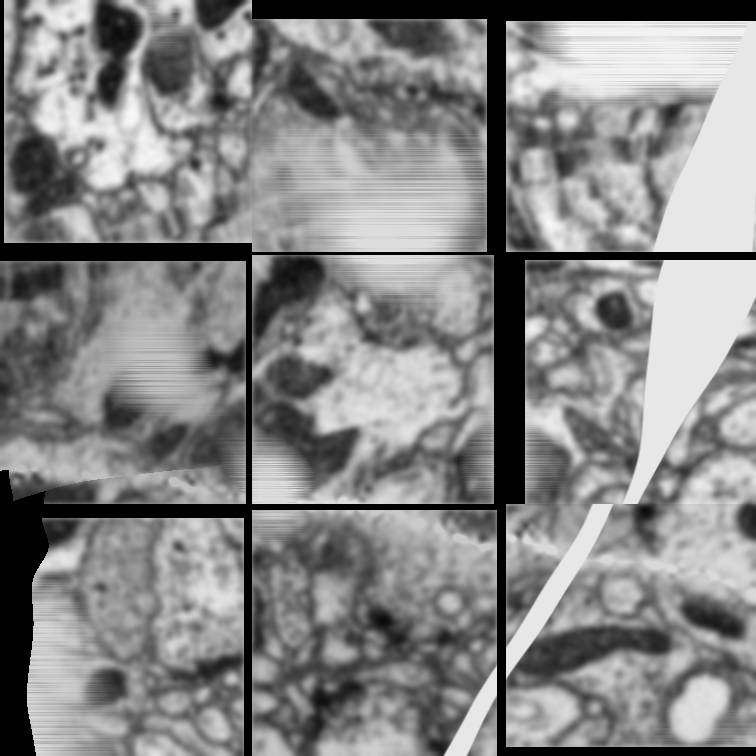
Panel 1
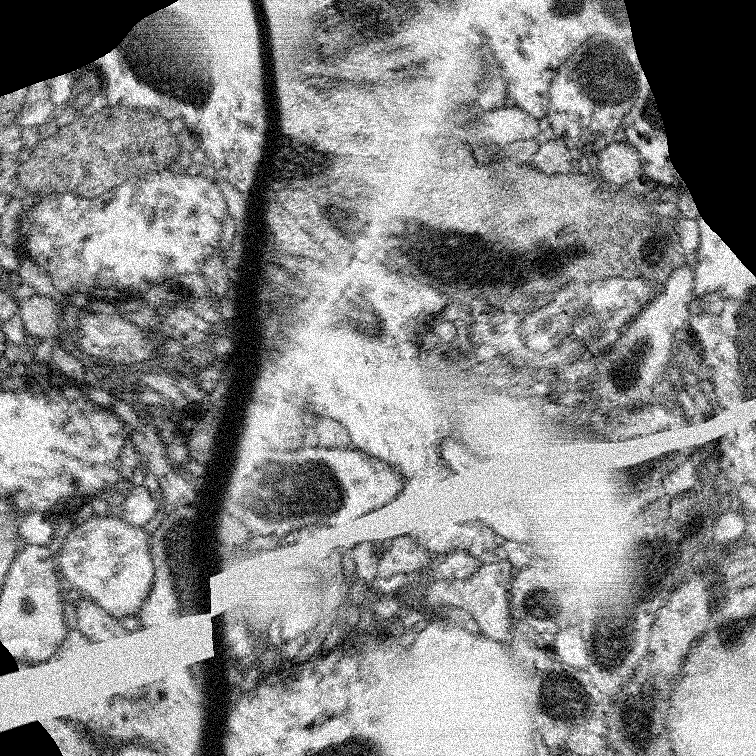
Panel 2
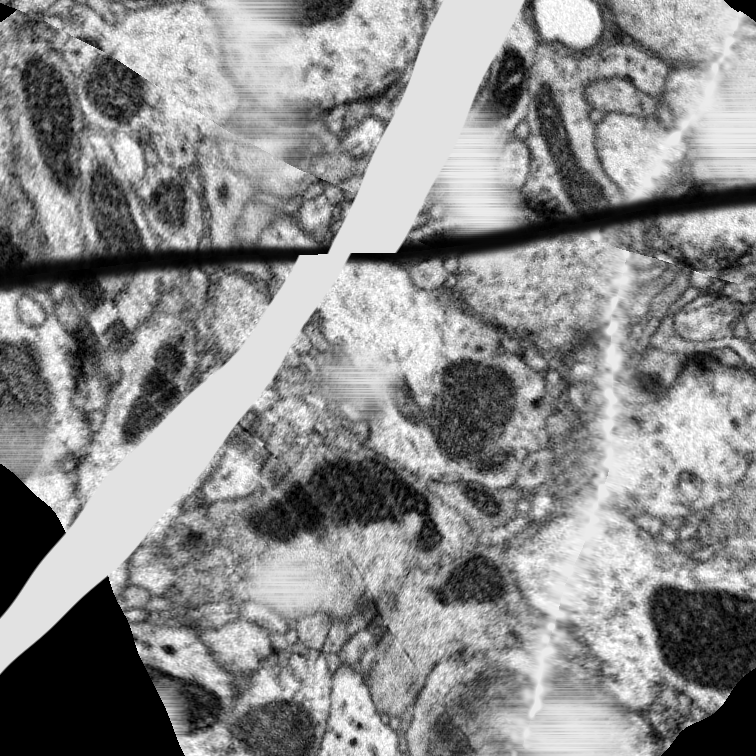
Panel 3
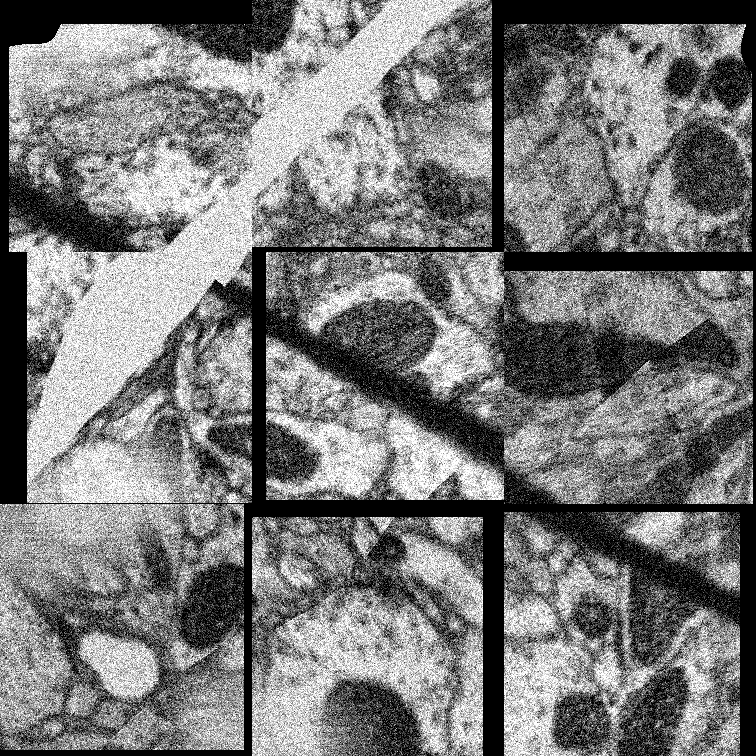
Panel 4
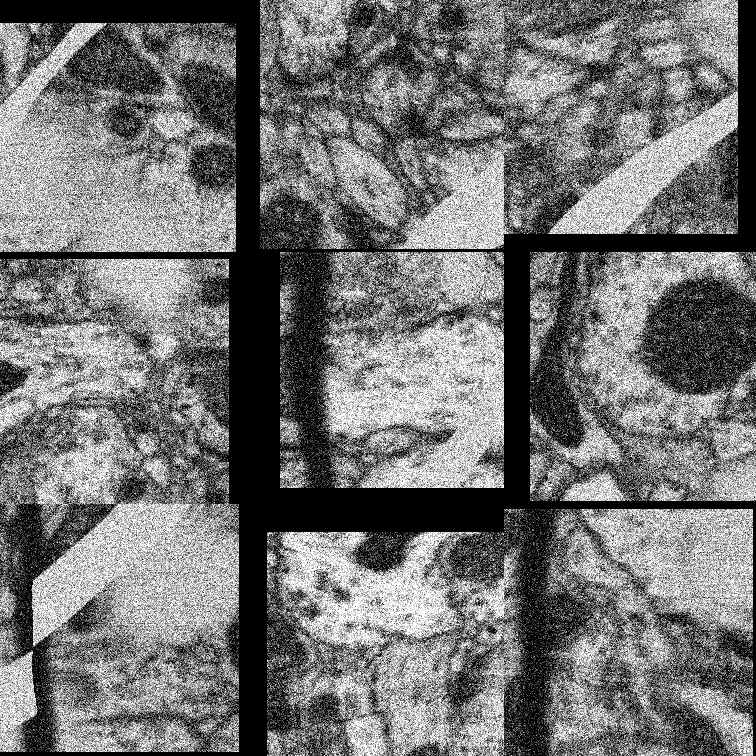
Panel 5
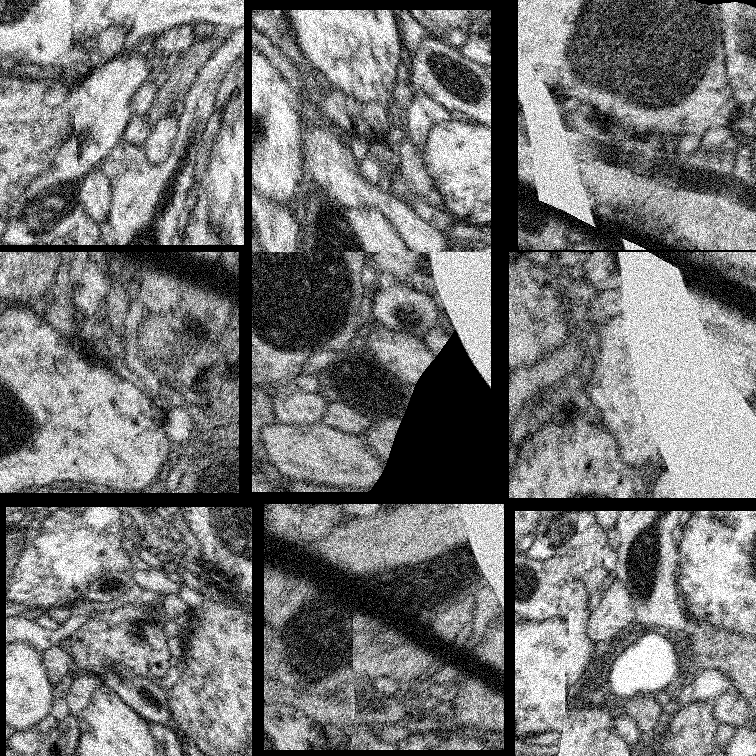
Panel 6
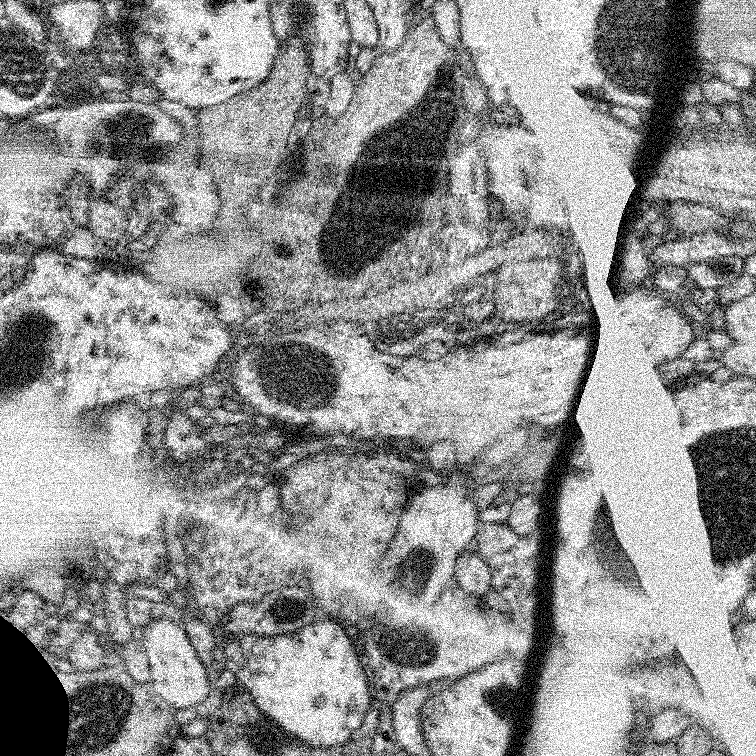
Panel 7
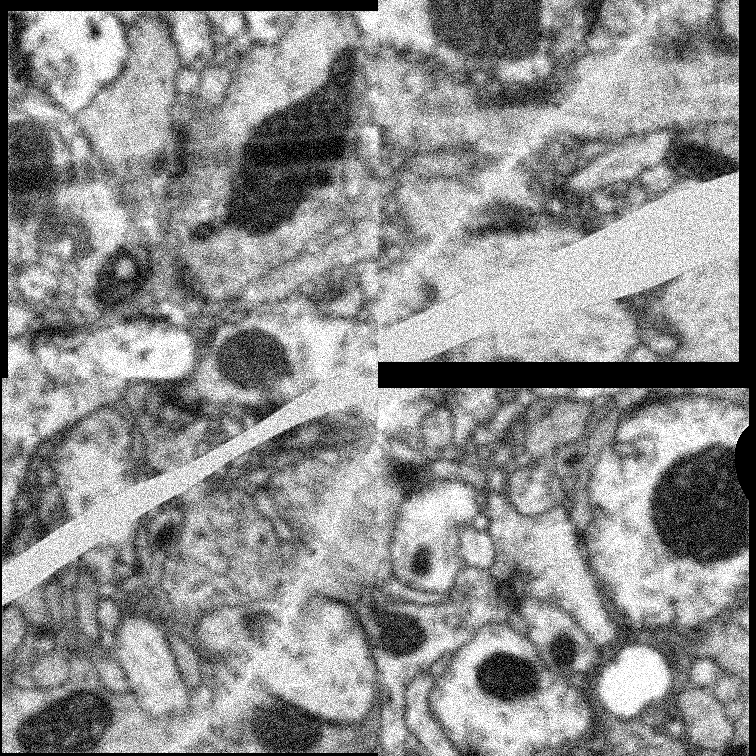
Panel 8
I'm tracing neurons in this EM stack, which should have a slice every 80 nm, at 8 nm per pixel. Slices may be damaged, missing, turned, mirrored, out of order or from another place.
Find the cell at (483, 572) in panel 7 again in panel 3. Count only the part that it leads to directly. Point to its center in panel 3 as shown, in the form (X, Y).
(513, 165)

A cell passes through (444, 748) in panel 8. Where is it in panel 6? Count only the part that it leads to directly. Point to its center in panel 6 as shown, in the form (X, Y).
(426, 109)

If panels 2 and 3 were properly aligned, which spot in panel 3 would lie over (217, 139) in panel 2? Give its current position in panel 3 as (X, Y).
(637, 561)

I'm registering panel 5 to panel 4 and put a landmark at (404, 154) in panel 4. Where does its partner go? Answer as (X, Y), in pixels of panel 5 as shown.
(90, 323)

